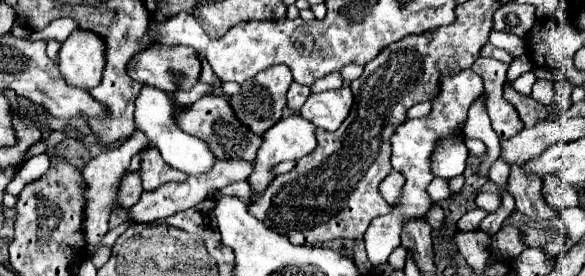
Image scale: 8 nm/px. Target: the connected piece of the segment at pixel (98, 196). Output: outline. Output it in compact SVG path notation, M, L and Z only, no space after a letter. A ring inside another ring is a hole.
M134 132L132 138L128 142L124 142L120 148L102 152L100 156L92 158L84 168L82 168L82 180L84 180L84 198L86 198L86 206L84 206L84 238L88 244L96 244L102 240L102 236L108 232L108 216L112 212L114 200L116 200L116 188L118 188L118 178L124 176L124 170L130 164L130 158L134 154L138 154L140 150L148 148L152 142L146 138L144 132Z

